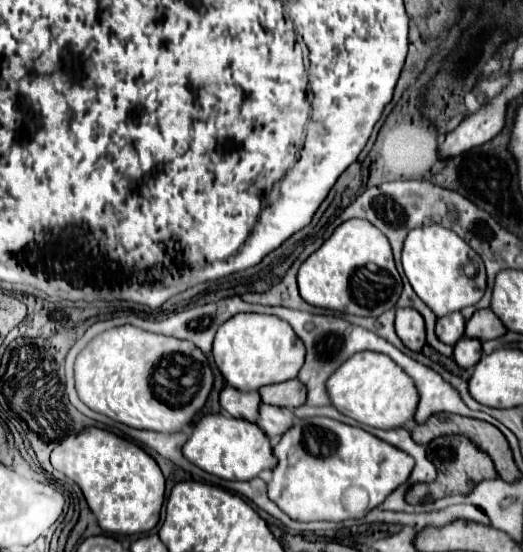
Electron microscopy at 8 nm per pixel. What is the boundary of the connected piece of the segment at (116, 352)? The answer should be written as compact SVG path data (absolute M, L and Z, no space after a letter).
M133 325L97 335L75 361L75 387L81 401L97 413L135 429L177 433L203 409L213 375L197 345L143 331Z

